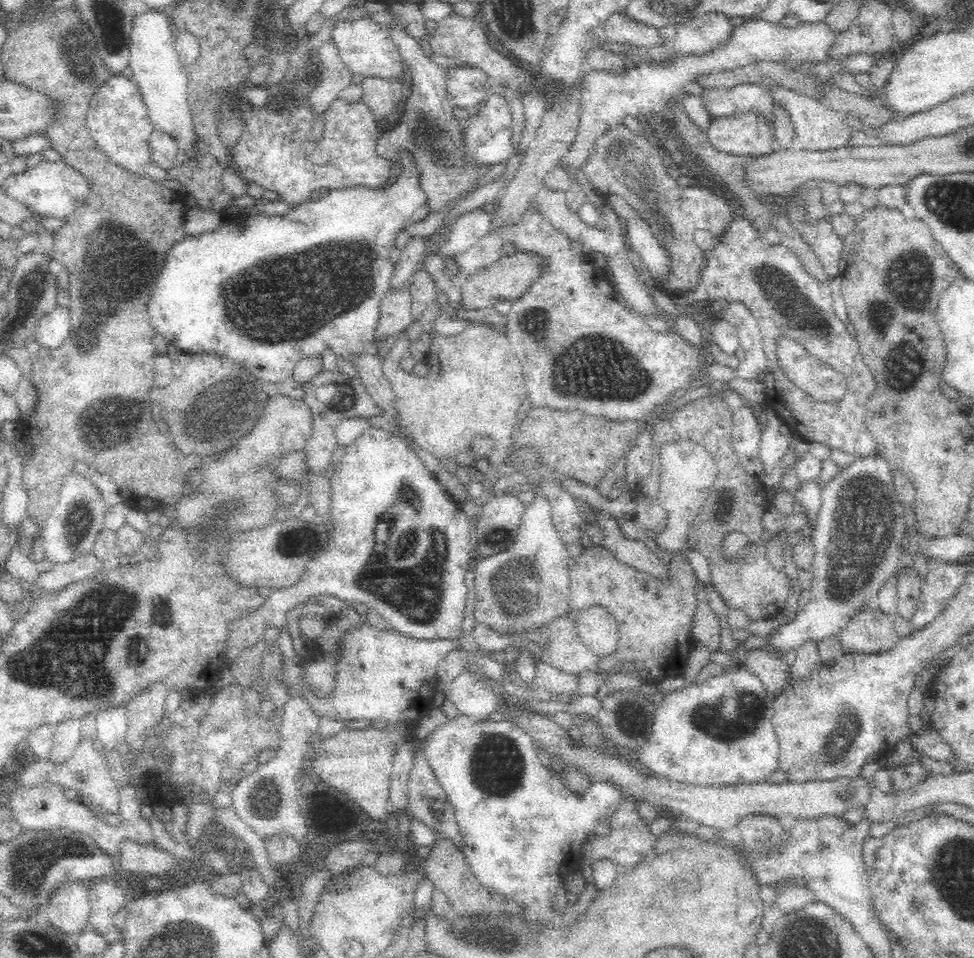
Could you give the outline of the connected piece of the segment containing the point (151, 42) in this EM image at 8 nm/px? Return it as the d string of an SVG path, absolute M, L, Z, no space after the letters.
M148 10L138 15L129 43L131 53L127 72L140 89L152 128L170 135L176 144L180 164L185 163L196 171L203 166L204 153L200 153L199 136L188 100L187 67L175 51L174 41L166 11Z

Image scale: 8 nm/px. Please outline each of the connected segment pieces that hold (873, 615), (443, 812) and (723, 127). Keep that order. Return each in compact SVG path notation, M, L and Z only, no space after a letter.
M876 600L856 608L843 623L840 632L846 653L882 652L892 648L899 638L893 625L893 616L878 607Z
M422 750L417 752L414 766L408 774L407 785L408 796L405 807L407 814L461 846L455 810L428 767L428 761L424 759Z
M734 110L730 114L716 116L708 129L707 139L716 151L744 156L750 160L770 156L780 149L770 115L757 110Z

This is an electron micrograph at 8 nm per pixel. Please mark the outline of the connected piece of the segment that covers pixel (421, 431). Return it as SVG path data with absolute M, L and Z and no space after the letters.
M472 324L460 334L435 334L431 339L427 364L435 370L430 370L430 374L416 377L411 372L404 372L398 368L398 356L392 356L392 360L386 360L381 365L383 376L392 389L390 408L395 421L392 426L401 431L419 453L430 453L447 464L453 455L468 447L474 432L490 434L498 444L502 444L504 438L510 436L518 418L518 408L526 396L526 386L518 386L524 384L522 368L512 354L505 332L484 324Z

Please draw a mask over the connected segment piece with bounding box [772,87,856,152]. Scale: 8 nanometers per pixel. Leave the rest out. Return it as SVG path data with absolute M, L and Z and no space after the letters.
M772 87L772 89L773 98L787 104L787 109L790 111L796 129L797 138L802 142L805 150L824 152L850 146L856 125L845 115L809 96L804 96L788 89L781 89L780 87Z

